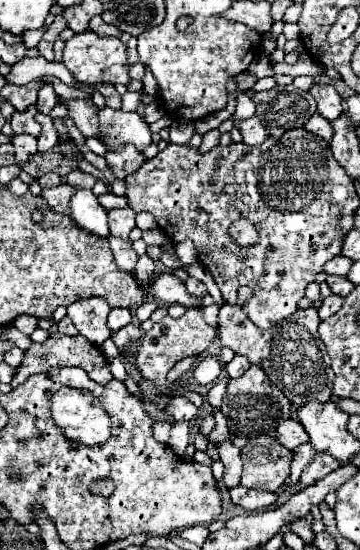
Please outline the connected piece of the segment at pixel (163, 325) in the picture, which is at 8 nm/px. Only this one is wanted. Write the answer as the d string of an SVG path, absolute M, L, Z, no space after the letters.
M190 308L186 310L184 316L180 318L170 318L166 316L164 320L156 322L152 326L152 330L148 330L142 338L142 346L140 346L140 352L138 352L138 370L142 372L144 380L150 380L158 392L170 396L170 394L180 394L180 386L184 384L182 380L176 380L174 384L168 384L166 382L166 374L168 370L174 366L176 360L182 360L186 356L192 356L192 354L200 354L208 348L208 344L214 340L216 336L216 330L212 326L208 326L200 314L198 308Z

